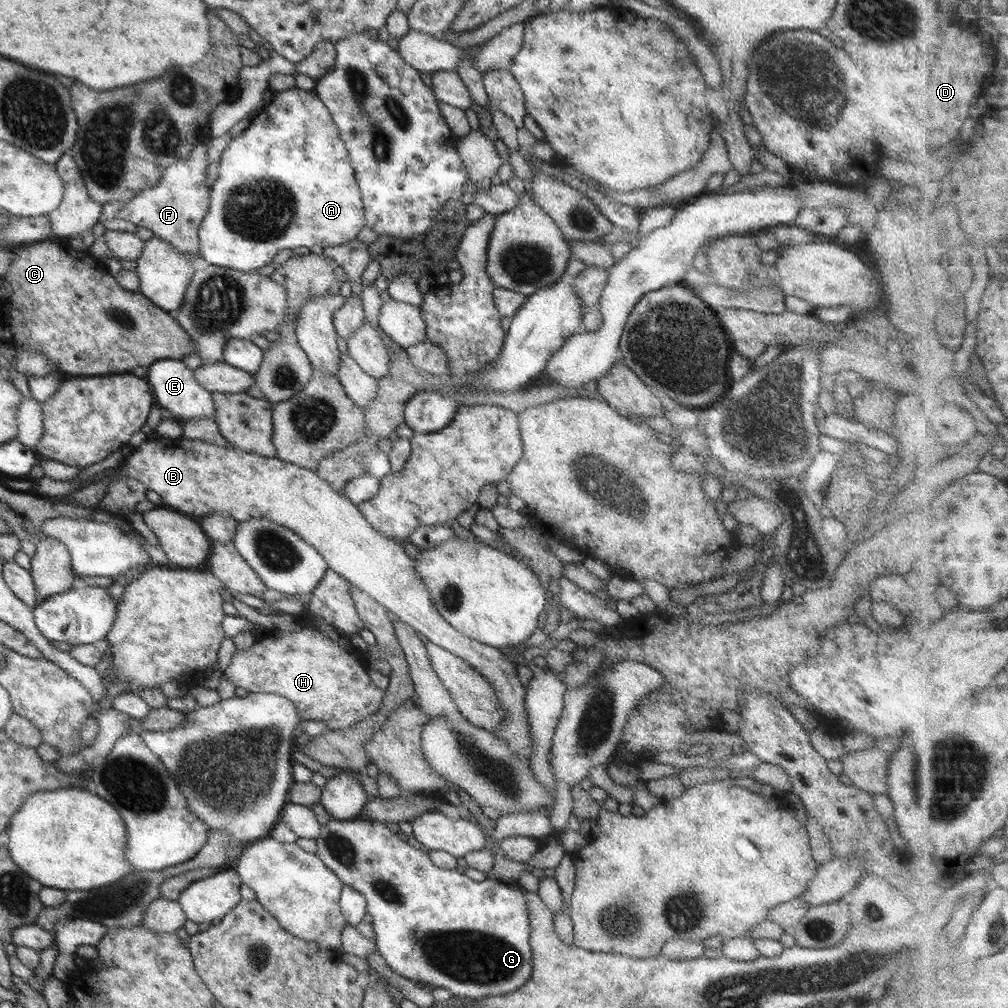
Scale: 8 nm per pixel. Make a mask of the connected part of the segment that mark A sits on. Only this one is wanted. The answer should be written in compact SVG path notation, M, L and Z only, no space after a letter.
M296 87L292 90L274 93L272 102L259 110L259 114L250 120L249 127L227 144L227 147L222 151L217 167L218 178L210 187L208 212L204 215L204 220L202 220L198 232L199 254L210 265L222 268L228 267L243 273L252 273L262 268L262 266L270 264L272 259L286 248L295 249L304 246L306 248L311 246L326 248L350 242L356 239L356 236L366 224L361 192L355 180L348 149L339 136L339 128L336 126L332 115L314 91L301 90Z

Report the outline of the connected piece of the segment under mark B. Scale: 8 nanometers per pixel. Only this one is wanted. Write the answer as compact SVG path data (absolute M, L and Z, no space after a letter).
M157 435L155 439L147 440L142 446L131 450L130 455L124 458L120 472L102 477L87 488L66 497L41 496L41 499L52 504L67 503L94 509L104 499L104 492L110 483L122 476L141 482L146 491L156 492L162 497L164 507L196 520L216 513L227 514L238 523L252 518L267 518L295 532L320 553L329 569L365 592L390 613L396 614L421 637L463 658L487 678L497 692L500 708L507 714L499 730L491 733L529 763L531 734L528 711L524 707L527 689L516 677L517 665L506 659L501 649L468 638L448 624L437 612L429 588L416 574L416 564L404 551L403 545L374 530L358 506L345 495L335 492L313 471L234 447L220 448L200 440L182 437L172 440Z

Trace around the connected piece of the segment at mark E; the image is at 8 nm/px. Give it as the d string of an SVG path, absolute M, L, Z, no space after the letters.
M162 359L147 367L145 379L151 386L155 402L173 414L174 420L185 423L193 418L208 418L215 414L213 396L195 379L195 372L182 360Z

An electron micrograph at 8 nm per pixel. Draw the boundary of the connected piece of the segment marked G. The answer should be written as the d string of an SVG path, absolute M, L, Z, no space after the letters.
M362 818L345 820L330 820L326 824L321 825L321 831L317 842L318 858L332 870L334 874L345 884L351 886L354 890L364 895L367 903L367 913L374 919L372 923L375 932L375 942L380 956L386 960L388 967L398 975L415 980L421 985L442 987L449 990L452 996L461 996L466 998L480 998L480 997L495 997L499 994L506 994L515 991L520 986L524 985L532 976L532 947L530 947L530 936L532 934L532 926L528 921L528 907L526 907L526 899L519 891L518 883L498 882L492 879L485 879L484 881L474 881L467 875L461 874L454 870L444 870L432 864L429 853L421 851L412 847L409 843L401 840L398 833L390 831L385 823L377 821L369 821Z

